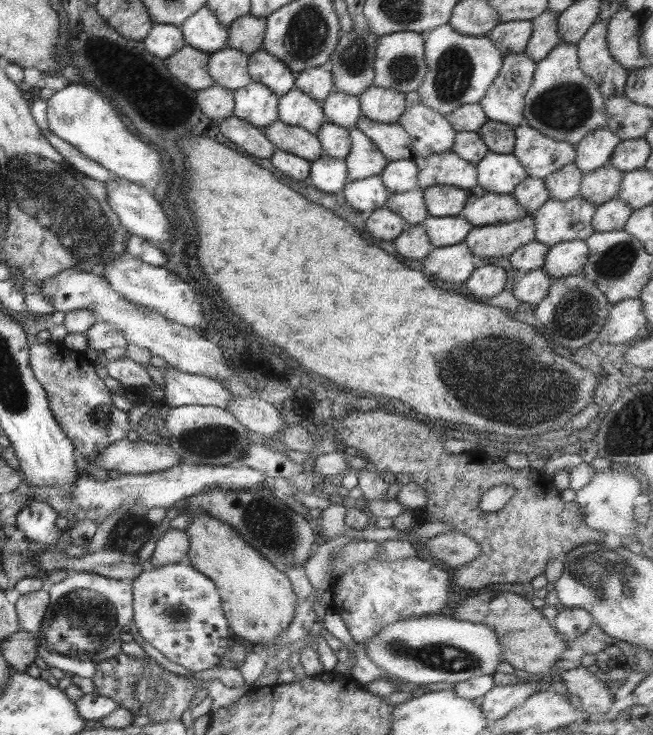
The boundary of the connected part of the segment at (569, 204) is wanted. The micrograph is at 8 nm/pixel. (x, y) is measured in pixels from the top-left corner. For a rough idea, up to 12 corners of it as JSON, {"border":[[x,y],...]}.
{"border":[[547,199],[531,215],[547,248],[594,233],[595,205]]}

